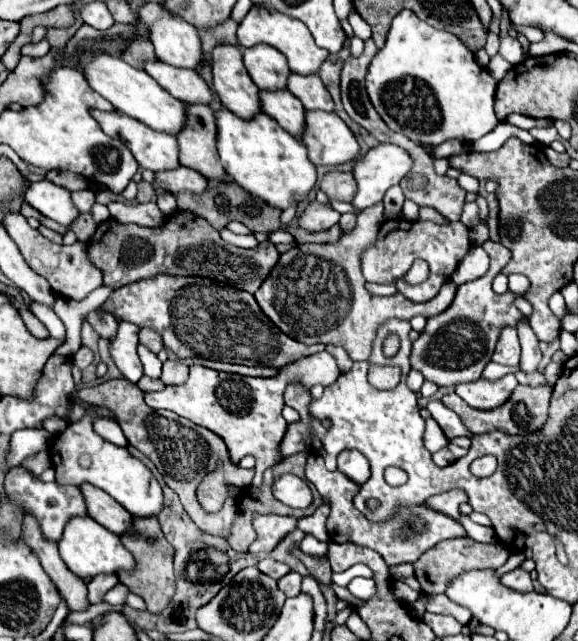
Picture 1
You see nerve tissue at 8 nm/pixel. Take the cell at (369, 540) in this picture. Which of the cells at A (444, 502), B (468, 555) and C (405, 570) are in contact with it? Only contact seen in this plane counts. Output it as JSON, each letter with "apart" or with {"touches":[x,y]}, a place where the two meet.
{"A":{"touches":[440,512]},"B":{"touches":[435,544]},"C":{"touches":[400,563]}}

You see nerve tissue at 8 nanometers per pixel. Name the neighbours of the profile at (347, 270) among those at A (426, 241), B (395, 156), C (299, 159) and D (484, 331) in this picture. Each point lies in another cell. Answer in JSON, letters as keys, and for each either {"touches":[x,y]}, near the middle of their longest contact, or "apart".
{"A":{"touches":[366,249]},"B":{"touches":[372,205]},"C":"apart","D":{"touches":[446,307]}}

